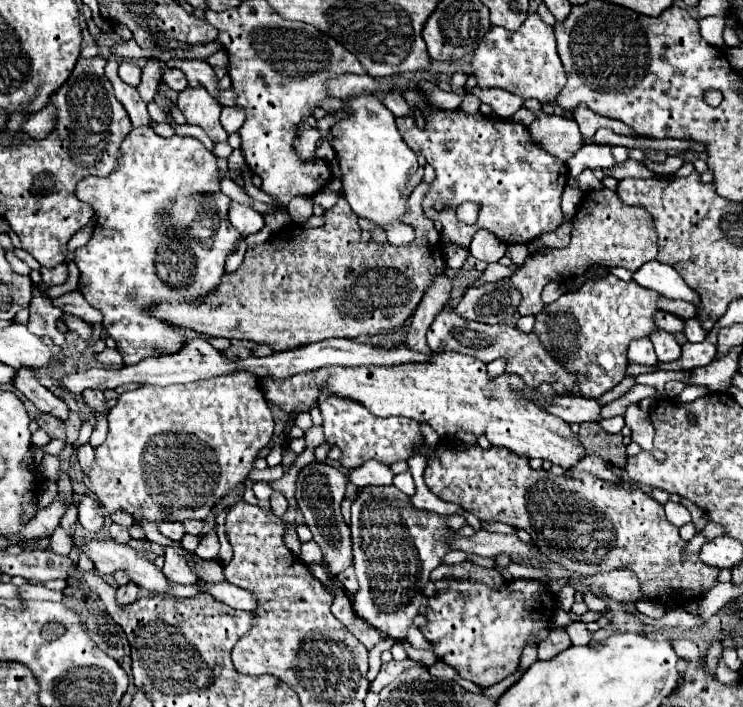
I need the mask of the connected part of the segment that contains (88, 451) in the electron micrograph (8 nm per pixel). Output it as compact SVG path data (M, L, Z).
M84 444L78 448L78 464L82 472L88 472L88 468L94 464L94 448L90 444Z

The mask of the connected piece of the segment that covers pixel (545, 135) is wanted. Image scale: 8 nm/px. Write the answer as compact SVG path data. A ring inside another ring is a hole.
M528 100L528 110L536 114L534 122L528 126L534 142L562 162L568 162L584 144L578 124L574 120L566 120L564 116L546 114L538 100Z

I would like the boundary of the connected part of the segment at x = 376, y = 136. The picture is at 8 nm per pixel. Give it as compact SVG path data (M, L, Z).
M376 96L348 98L348 108L352 110L350 118L340 120L330 130L342 170L342 194L346 188L344 196L356 216L386 230L390 222L402 222L402 216L406 216L406 190L418 170L418 160L396 130L394 116Z

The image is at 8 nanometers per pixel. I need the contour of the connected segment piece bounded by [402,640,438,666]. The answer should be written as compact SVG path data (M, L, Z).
M406 640L402 642L402 646L406 646L404 650L406 650L406 654L408 654L408 658L414 658L414 660L420 660L422 664L426 664L426 666L432 666L438 658L430 652L430 650L416 650L416 648L412 648Z

